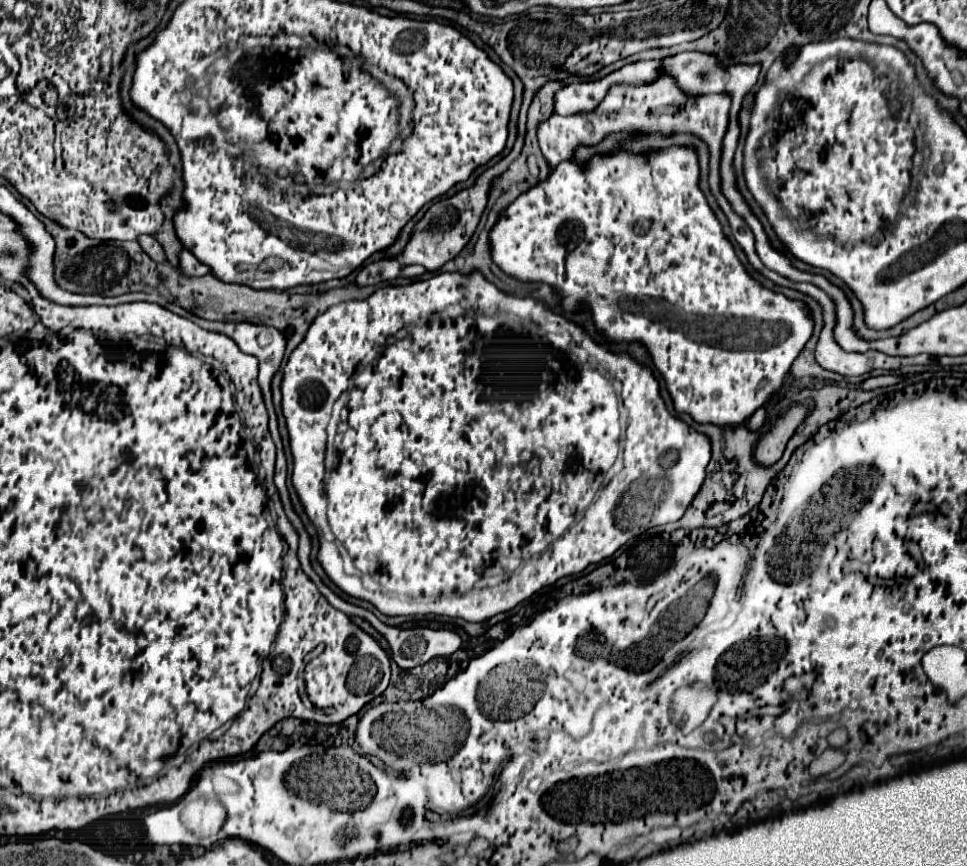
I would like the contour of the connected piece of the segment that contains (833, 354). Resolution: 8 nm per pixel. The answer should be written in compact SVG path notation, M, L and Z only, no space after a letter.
M824 327L820 331L814 359L816 363L826 369L840 375L864 375L872 369L898 369L900 365L926 365L930 363L930 355L914 355L914 357L890 357L878 351L866 351L866 353L846 353L832 341L832 327Z

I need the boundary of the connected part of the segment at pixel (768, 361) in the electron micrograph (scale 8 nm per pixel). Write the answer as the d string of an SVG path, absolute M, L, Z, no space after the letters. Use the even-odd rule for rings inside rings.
M670 147L666 151L660 151L658 155L642 157L642 155L606 155L606 157L594 157L586 169L580 169L574 161L560 163L548 181L538 183L536 187L528 189L524 195L520 195L498 219L494 229L490 231L490 245L492 245L492 259L494 263L510 277L516 277L520 281L544 281L556 287L564 301L562 307L566 311L576 311L582 305L588 305L592 309L594 323L598 331L606 335L610 341L632 341L638 339L646 345L656 369L664 375L666 387L676 403L676 411L692 415L698 423L716 423L716 425L738 425L744 423L758 407L766 405L772 395L782 387L792 361L802 351L804 343L812 335L812 319L806 313L806 307L800 301L786 299L780 293L772 293L770 289L756 283L746 269L740 265L734 247L722 233L722 225L710 211L706 199L702 197L698 189L698 159L696 151L688 147ZM704 319L736 319L736 321L704 321Z

